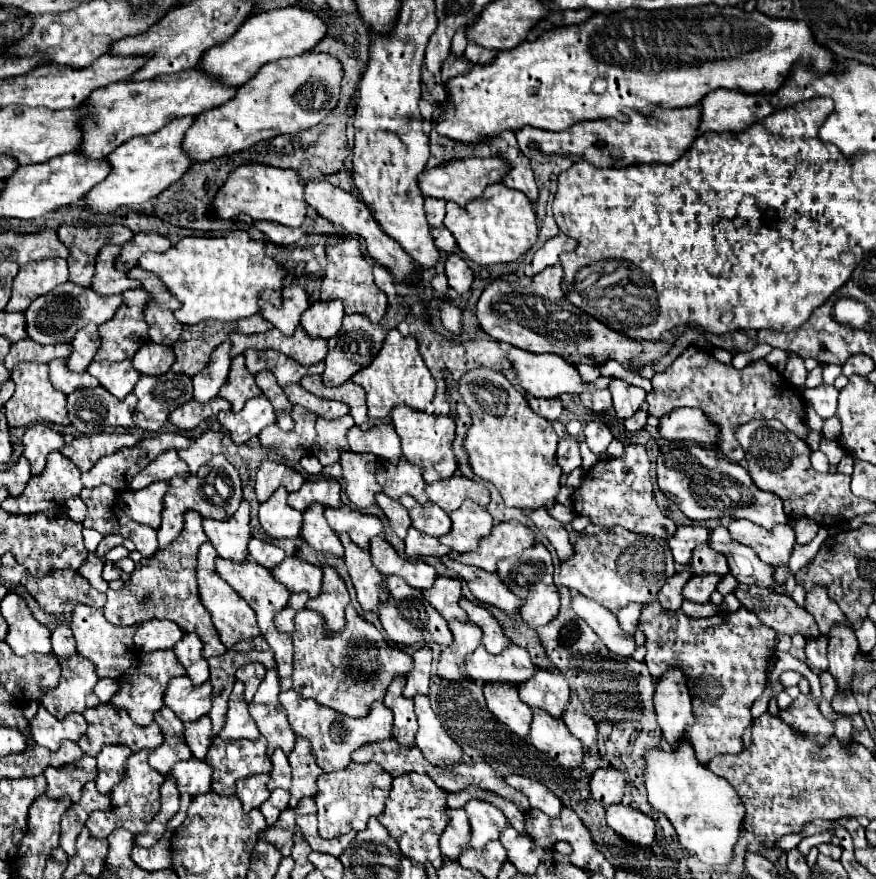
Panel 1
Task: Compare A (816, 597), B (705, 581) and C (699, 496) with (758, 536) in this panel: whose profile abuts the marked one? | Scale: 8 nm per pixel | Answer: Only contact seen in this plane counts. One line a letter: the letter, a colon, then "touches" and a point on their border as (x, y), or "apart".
A: apart
B: apart
C: touches (760, 525)

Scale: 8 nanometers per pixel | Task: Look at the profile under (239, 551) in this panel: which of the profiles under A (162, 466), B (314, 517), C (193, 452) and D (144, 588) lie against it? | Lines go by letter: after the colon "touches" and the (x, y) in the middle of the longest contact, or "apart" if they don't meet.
A: apart
B: apart
C: apart
D: touches (203, 530)

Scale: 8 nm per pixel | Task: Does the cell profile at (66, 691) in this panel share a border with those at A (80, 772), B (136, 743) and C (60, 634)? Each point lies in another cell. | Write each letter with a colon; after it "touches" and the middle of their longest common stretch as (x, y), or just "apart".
A: apart
B: touches (89, 708)
C: touches (66, 656)

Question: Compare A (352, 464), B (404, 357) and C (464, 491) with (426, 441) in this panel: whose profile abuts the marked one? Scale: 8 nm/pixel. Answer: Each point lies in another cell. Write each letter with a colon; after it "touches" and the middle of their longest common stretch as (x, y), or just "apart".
A: apart
B: touches (407, 406)
C: touches (440, 480)

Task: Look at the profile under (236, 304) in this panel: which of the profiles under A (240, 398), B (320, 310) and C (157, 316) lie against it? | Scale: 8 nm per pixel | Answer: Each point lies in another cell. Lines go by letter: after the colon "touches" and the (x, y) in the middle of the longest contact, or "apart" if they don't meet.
A: apart
B: apart
C: touches (168, 290)

